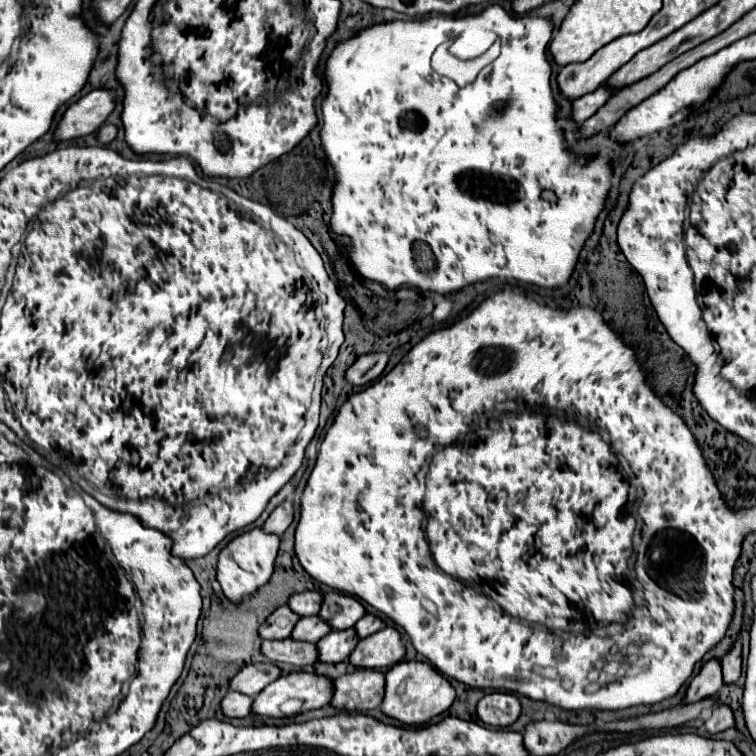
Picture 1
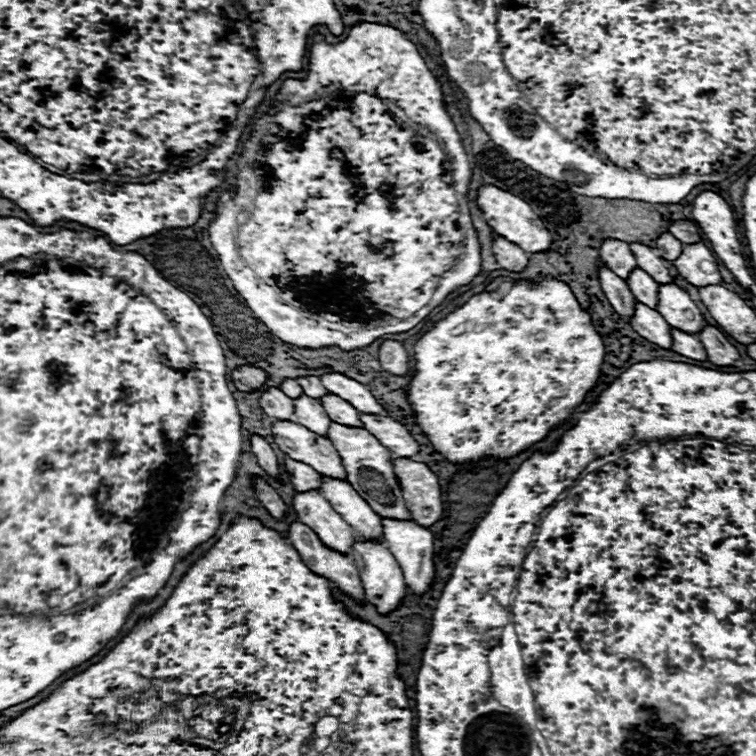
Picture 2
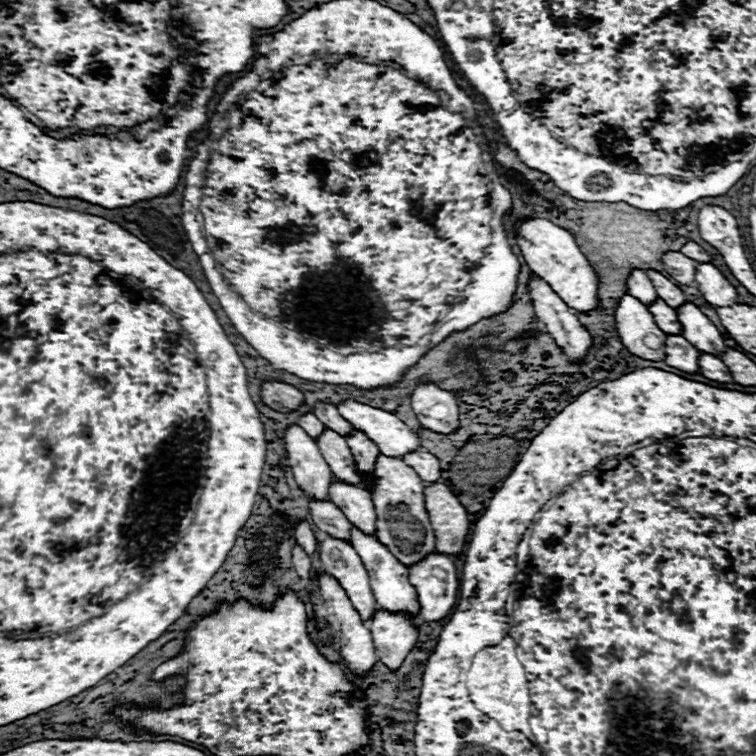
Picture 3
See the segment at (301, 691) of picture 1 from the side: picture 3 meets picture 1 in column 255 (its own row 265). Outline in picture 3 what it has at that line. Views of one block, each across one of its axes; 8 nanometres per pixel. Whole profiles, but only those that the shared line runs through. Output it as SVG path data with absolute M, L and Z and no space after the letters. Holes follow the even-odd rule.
M698 264L696 288L702 292L704 300L714 308L724 308L738 304L736 288L722 276L722 272L712 264Z

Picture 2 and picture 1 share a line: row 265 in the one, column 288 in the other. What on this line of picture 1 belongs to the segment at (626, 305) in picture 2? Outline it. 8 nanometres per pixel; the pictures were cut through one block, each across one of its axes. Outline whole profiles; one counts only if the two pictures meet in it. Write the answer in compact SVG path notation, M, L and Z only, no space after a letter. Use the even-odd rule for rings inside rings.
M306 590L300 594L292 594L288 600L288 606L300 614L300 616L314 616L320 612L320 602L322 602L322 594L316 590Z

